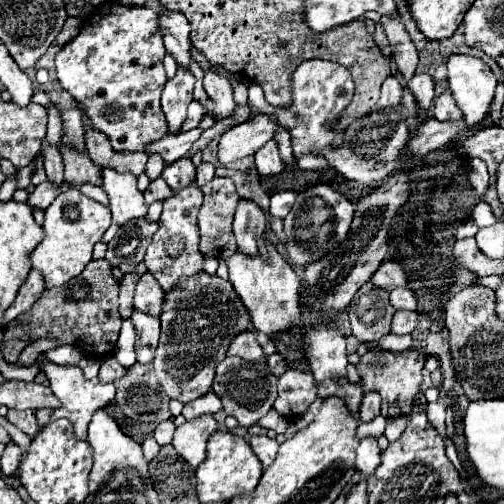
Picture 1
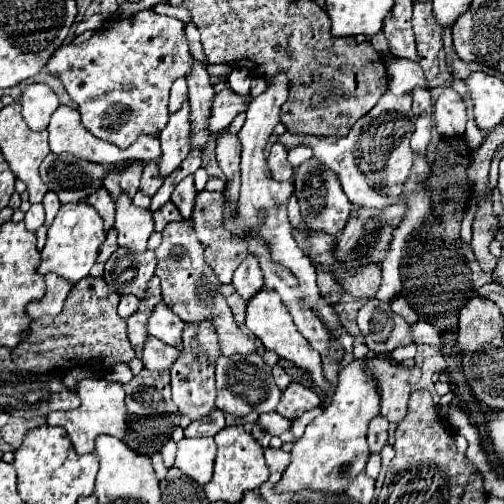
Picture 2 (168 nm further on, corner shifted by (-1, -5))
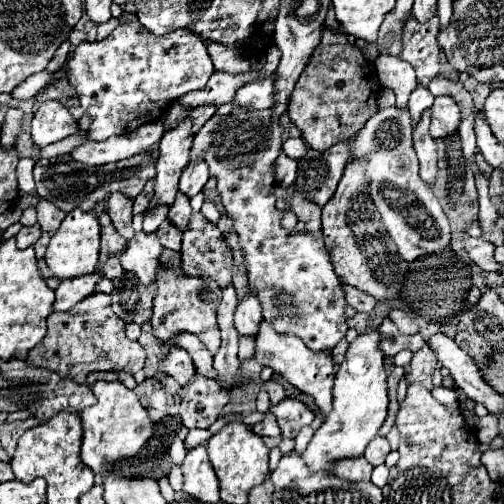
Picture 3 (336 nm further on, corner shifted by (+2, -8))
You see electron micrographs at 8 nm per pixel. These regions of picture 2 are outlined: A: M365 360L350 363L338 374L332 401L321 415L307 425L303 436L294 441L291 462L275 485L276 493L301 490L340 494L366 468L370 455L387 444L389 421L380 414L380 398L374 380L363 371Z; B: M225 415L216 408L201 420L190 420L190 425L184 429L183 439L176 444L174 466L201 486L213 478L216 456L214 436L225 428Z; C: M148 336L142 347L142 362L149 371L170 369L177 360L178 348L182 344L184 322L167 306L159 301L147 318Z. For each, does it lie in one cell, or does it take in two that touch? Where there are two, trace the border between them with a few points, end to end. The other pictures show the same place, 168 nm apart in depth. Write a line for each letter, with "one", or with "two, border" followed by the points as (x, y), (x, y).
A: two, border (379, 414), (376, 414), (367, 425), (365, 439), (371, 454)
B: two, border (213, 436), (198, 436), (184, 437)
C: two, border (148, 336), (156, 336), (177, 348)

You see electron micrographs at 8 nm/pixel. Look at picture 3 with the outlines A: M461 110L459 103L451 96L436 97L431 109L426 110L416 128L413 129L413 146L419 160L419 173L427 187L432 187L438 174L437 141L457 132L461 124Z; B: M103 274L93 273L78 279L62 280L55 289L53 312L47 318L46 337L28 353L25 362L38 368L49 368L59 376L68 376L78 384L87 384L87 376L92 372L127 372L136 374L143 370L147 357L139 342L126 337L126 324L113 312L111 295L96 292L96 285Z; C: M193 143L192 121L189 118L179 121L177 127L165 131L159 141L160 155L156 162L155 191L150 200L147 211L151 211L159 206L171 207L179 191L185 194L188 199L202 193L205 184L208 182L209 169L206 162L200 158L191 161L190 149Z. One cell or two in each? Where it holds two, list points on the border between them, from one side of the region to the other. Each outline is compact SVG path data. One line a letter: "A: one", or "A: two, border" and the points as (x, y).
A: two, border (431, 109), (428, 131), (437, 140)
B: two, border (97, 292), (86, 296), (69, 309), (53, 311)
C: two, border (191, 161), (181, 172), (178, 180), (179, 190)

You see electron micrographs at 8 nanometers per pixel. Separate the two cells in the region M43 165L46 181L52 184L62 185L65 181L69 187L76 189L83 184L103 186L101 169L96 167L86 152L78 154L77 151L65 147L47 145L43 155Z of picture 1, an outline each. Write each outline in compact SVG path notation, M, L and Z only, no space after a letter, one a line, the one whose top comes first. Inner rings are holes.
M47 145L43 155L43 167L46 172L46 181L55 185L62 185L64 181L64 165L61 152L56 145Z
M59 147L64 165L64 181L69 187L76 189L83 184L103 186L103 176L100 167L92 162L87 153L78 154L77 151Z

